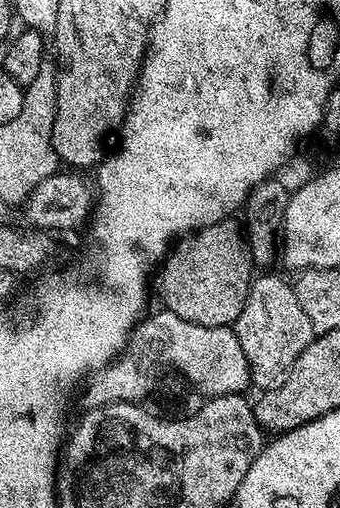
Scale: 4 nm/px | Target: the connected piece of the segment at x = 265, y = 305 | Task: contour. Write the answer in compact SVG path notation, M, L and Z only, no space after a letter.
M279 276L252 279L247 301L238 312L233 329L248 360L250 383L259 390L270 390L287 375L301 350L305 350L305 346L315 339L317 334L313 330L313 322L309 322L305 310L301 310L294 287Z

